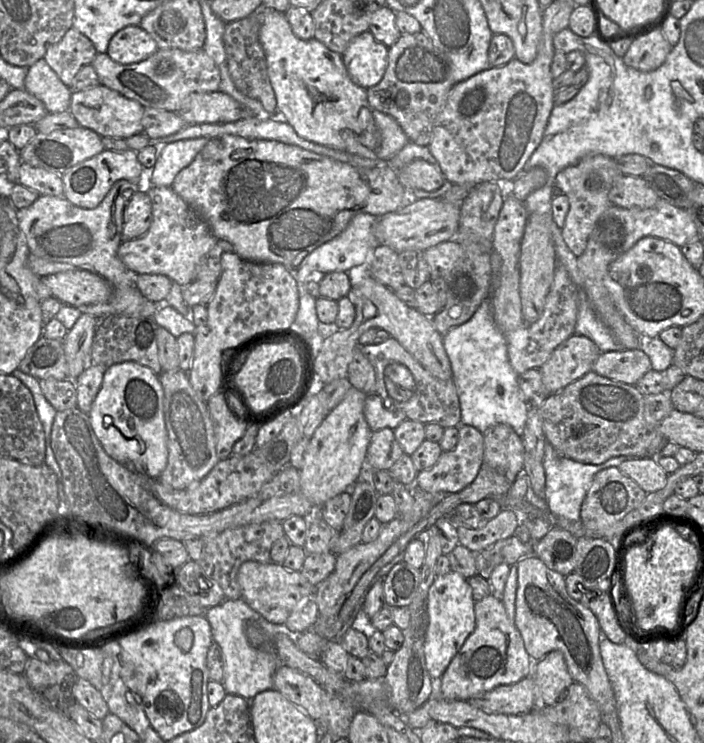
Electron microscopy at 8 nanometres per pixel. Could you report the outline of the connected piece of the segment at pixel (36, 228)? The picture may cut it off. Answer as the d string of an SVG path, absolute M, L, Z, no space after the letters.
M119 180L94 209L77 207L64 196L40 195L32 205L17 211L19 227L32 254L48 261L68 263L102 276L113 287L112 300L119 288L136 287L138 274L123 264L117 251L122 243L121 234L127 203L137 191L136 183Z

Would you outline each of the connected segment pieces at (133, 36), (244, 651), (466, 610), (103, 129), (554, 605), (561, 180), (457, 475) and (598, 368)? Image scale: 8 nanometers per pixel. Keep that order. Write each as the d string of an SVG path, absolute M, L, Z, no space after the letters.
M130 25L112 36L107 55L119 64L128 65L149 58L157 50L157 43L145 30L139 25Z
M225 599L206 610L204 615L211 626L213 640L218 643L224 658L222 685L227 694L251 701L257 694L273 689L274 674L280 663L268 651L253 647L246 636L249 622L257 622L261 615L251 609L244 599Z
M455 571L436 577L428 592L429 625L424 641L424 657L432 679L439 679L476 627L475 601L468 580Z
M99 84L90 89L72 91L69 111L79 126L89 128L101 137L127 139L143 133L142 117L145 107L119 92Z
M536 555L518 561L518 587L515 602L515 626L521 633L527 653L541 660L552 651L563 654L574 682L583 685L598 705L602 721L606 712L616 708L613 688L605 671L599 643L602 631L596 616L567 592L565 577L548 568Z
M602 154L587 156L557 174L555 188L569 199L569 211L561 231L568 248L577 258L584 253L588 238L601 215L613 205L609 199L609 192L620 175L623 174L616 159Z
M460 424L458 430L459 440L456 447L451 451L443 452L430 469L418 472L415 486L430 494L452 494L462 491L475 480L484 464L484 433L464 424Z
M623 349L601 352L592 371L614 381L635 385L651 369L651 361L641 349Z

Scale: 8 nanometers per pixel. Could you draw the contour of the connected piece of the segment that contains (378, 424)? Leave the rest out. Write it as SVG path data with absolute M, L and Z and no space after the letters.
M376 393L367 394L364 402L364 416L372 432L383 428L395 429L407 419L405 412L390 404Z

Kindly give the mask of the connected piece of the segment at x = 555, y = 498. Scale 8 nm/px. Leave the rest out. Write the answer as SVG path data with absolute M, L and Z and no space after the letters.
M546 440L544 459L542 461L546 476L545 499L538 497L534 493L530 486L530 480L525 499L528 503L544 513L550 512L554 518L564 518L572 522L580 521L581 506L592 485L595 475L603 469L618 467L622 462L629 459L635 458L628 458L627 456L613 457L598 465L579 463L573 459L560 456L553 446Z

